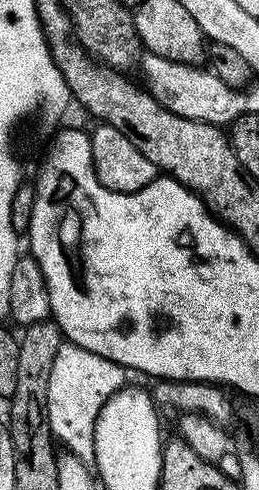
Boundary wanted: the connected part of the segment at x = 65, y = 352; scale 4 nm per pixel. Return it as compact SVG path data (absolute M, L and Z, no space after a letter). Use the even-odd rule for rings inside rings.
M63 344L60 352L56 352L56 360L52 364L52 376L48 376L46 421L51 434L60 443L65 453L73 454L83 464L93 459L96 420L106 401L127 385L126 377L128 371L125 366L116 364L104 356L96 356L79 346Z

